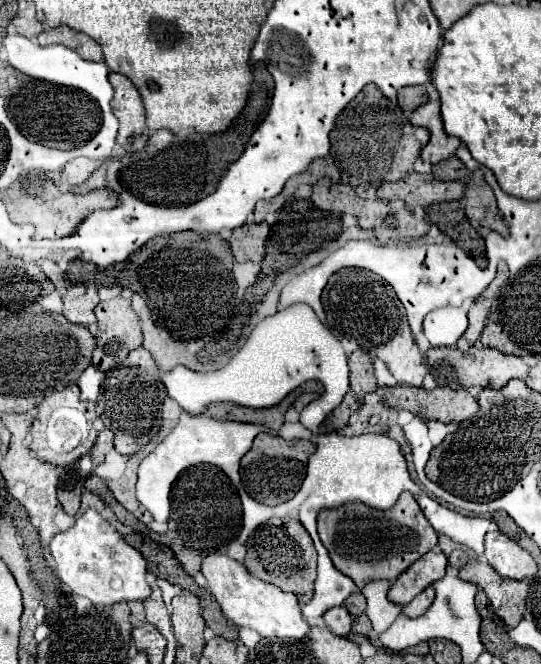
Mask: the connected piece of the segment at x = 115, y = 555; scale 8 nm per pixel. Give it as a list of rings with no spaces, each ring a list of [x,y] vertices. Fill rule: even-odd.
[[[87,510],[77,516],[77,522],[53,536],[51,554],[57,564],[57,576],[75,596],[91,600],[95,606],[113,606],[117,602],[145,600],[151,594],[145,582],[147,562],[139,550],[129,546],[123,536],[103,520],[95,510]]]

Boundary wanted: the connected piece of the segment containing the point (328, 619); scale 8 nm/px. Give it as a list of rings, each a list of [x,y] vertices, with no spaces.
[[[337,606],[337,608],[327,610],[323,614],[323,620],[325,620],[325,624],[329,626],[329,630],[333,634],[345,636],[345,634],[351,632],[351,614],[343,606]]]

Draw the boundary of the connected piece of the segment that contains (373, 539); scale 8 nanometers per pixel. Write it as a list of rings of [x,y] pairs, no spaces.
[[[403,492],[389,510],[373,510],[361,502],[319,512],[319,536],[337,570],[347,574],[359,588],[371,580],[395,580],[417,558],[437,546],[437,532],[427,522],[415,496]]]

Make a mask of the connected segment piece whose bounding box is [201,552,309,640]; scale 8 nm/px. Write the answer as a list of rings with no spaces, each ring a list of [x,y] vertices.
[[[213,552],[203,558],[201,572],[207,578],[209,590],[215,596],[215,600],[221,606],[223,616],[235,624],[235,626],[245,626],[257,630],[261,636],[267,638],[295,638],[301,640],[309,632],[309,624],[301,616],[301,608],[297,602],[295,594],[287,594],[279,590],[277,586],[271,586],[263,580],[257,580],[255,576],[249,574],[245,564],[229,558],[227,554]]]

